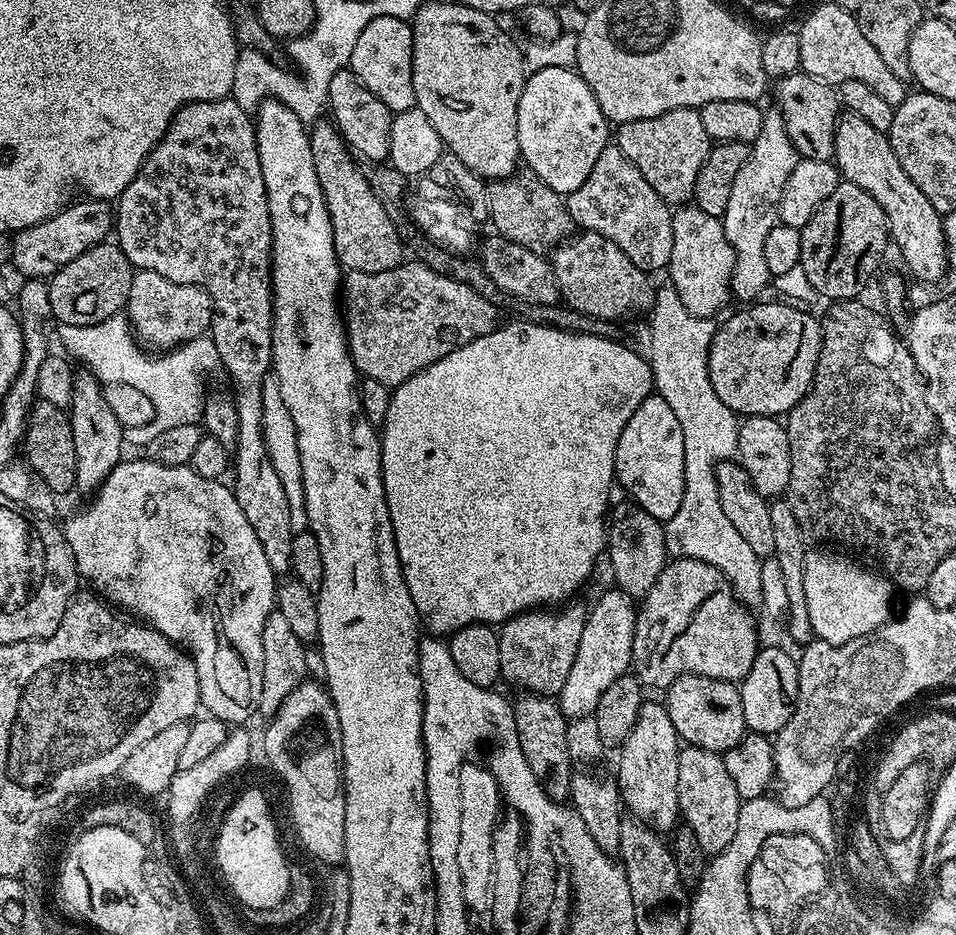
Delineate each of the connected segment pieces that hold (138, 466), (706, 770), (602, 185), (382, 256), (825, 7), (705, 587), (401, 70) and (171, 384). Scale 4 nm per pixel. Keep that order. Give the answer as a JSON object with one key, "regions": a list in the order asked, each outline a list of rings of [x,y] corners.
{"regions":[[[[121,459],[114,466],[100,488],[97,488],[92,500],[81,512],[76,512],[65,524],[62,524],[64,537],[68,539],[70,550],[76,559],[76,570],[85,581],[88,580],[97,588],[99,595],[109,605],[139,618],[147,627],[161,632],[173,644],[190,650],[192,661],[198,670],[198,686],[200,687],[200,703],[209,717],[216,717],[228,726],[240,726],[253,715],[257,715],[262,698],[262,630],[266,626],[266,618],[273,612],[278,587],[277,573],[273,572],[270,562],[266,562],[266,553],[262,550],[262,542],[258,542],[258,534],[254,534],[250,522],[246,522],[246,514],[242,514],[242,506],[238,506],[235,491],[227,488],[227,483],[210,478],[202,478],[196,469],[183,464],[160,464],[157,460]]],[[[689,746],[681,749],[678,764],[678,802],[685,825],[694,831],[705,855],[720,853],[734,840],[742,801],[719,753]]],[[[604,148],[602,154],[598,154],[598,162],[594,162],[594,170],[586,174],[586,182],[582,182],[578,190],[567,193],[566,199],[577,229],[602,234],[602,238],[614,242],[636,268],[646,273],[667,269],[670,246],[674,246],[673,209],[654,194],[654,186],[642,178],[638,166],[634,166],[620,148]]],[[[328,118],[316,120],[311,125],[308,141],[310,154],[314,154],[314,174],[318,174],[318,186],[322,186],[326,210],[330,214],[334,250],[341,265],[348,272],[381,272],[397,268],[406,256],[398,231],[370,190],[357,157],[350,151],[335,123]]],[[[833,2],[820,4],[805,18],[804,25],[798,28],[798,33],[800,35],[800,49],[802,50],[800,67],[806,75],[818,78],[825,84],[833,86],[839,86],[842,82],[850,82],[851,80],[866,82],[866,86],[872,87],[885,102],[890,102],[893,106],[904,100],[906,95],[905,81],[900,80],[898,74],[893,74],[886,67],[886,62],[882,62],[878,50],[874,50],[874,46],[870,46],[870,41],[863,36],[862,30],[858,30],[858,22],[851,11],[842,9]]],[[[683,558],[668,562],[636,613],[632,668],[638,673],[641,685],[667,690],[675,680],[691,675],[731,682],[743,680],[750,666],[754,666],[758,651],[758,624],[747,611],[751,612],[733,592],[727,576],[714,566]]],[[[374,18],[354,46],[348,67],[353,74],[392,113],[416,107],[414,98],[414,66],[412,65],[412,25],[402,18]]],[[[123,315],[111,316],[106,318],[106,322],[98,322],[94,326],[70,326],[69,324],[60,324],[60,344],[65,353],[73,361],[81,360],[83,367],[87,371],[93,372],[102,382],[110,384],[121,384],[122,386],[134,386],[154,406],[154,428],[156,432],[165,432],[174,426],[186,426],[187,424],[197,423],[201,419],[206,391],[204,392],[204,380],[200,375],[208,372],[211,368],[214,370],[220,368],[220,355],[214,346],[211,335],[205,334],[194,338],[190,342],[181,344],[179,348],[165,351],[163,354],[153,354],[145,350],[140,341],[136,339],[132,325],[128,323]]]]}

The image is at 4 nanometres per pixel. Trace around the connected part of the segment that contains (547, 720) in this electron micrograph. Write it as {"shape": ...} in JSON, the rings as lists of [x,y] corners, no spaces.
{"shape":[[[520,694],[520,697],[514,700],[512,713],[522,754],[526,754],[526,762],[530,762],[530,770],[534,770],[536,781],[544,787],[546,794],[552,800],[567,801],[572,794],[574,775],[574,761],[570,754],[570,746],[566,746],[569,717],[565,716],[553,697],[539,694]]]}

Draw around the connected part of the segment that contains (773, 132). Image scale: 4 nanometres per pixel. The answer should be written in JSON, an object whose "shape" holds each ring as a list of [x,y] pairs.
{"shape":[[[765,111],[762,118],[762,130],[758,130],[758,138],[752,141],[748,160],[742,166],[742,170],[738,170],[738,178],[734,178],[734,187],[730,189],[730,202],[726,205],[722,217],[724,233],[736,255],[732,271],[732,296],[735,299],[744,300],[740,302],[755,301],[759,297],[756,295],[767,284],[769,287],[770,277],[766,270],[766,238],[779,221],[782,190],[786,190],[786,178],[790,178],[790,174],[794,174],[794,166],[800,159],[802,159],[801,156],[796,153],[786,134],[786,122],[782,122],[779,111]]]}

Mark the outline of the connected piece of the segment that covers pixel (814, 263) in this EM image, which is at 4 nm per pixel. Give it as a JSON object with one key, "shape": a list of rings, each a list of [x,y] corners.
{"shape":[[[840,182],[819,209],[806,222],[806,226],[800,229],[800,241],[802,242],[802,254],[800,255],[800,267],[806,270],[806,278],[810,278],[810,286],[814,286],[817,297],[828,302],[841,300],[854,300],[861,295],[860,291],[868,284],[872,271],[880,264],[884,251],[890,248],[890,233],[888,219],[878,202],[866,194],[858,186],[847,182]]]}

